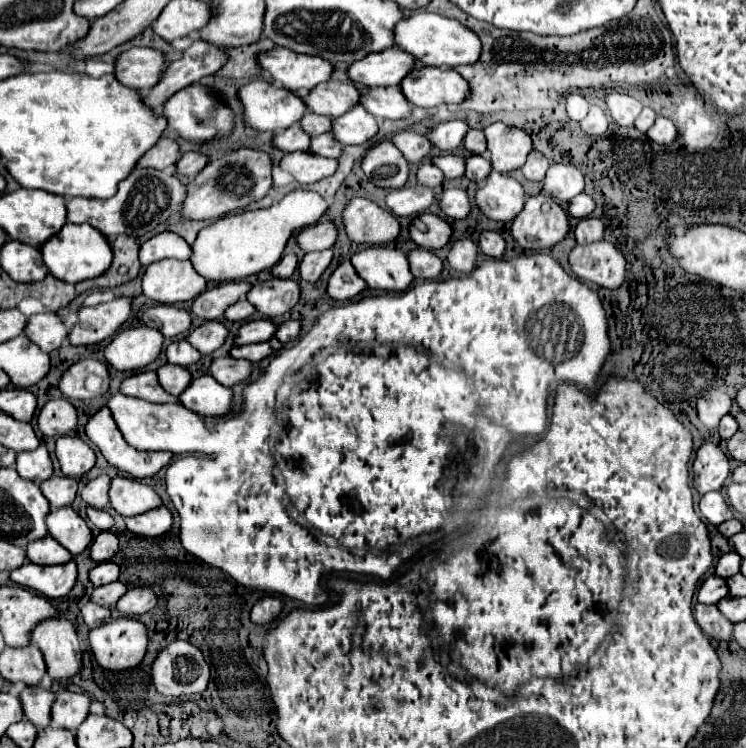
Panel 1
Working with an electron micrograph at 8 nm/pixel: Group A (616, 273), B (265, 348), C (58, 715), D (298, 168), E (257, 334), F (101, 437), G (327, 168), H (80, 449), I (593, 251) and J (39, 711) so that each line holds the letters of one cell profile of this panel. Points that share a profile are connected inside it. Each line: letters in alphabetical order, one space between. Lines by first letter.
A I
B
C
D G
E
F
H
J

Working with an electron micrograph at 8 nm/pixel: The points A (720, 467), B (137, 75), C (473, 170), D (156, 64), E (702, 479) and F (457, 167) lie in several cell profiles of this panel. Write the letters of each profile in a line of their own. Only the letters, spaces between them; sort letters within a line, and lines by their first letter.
A E
B D
C
F

